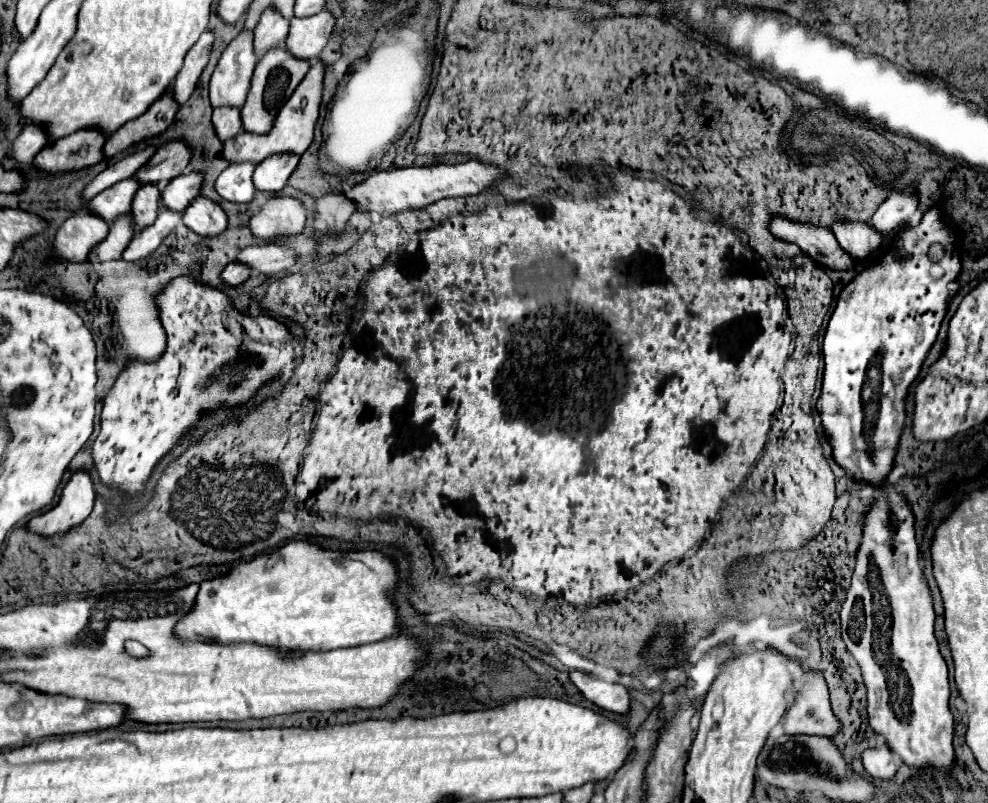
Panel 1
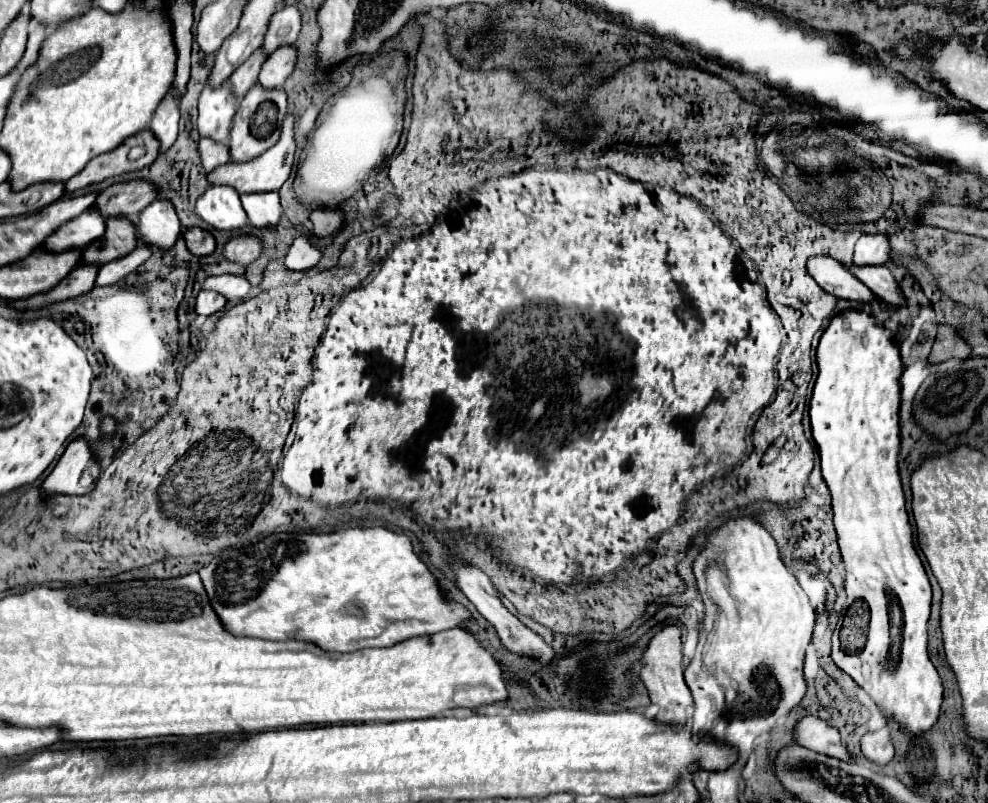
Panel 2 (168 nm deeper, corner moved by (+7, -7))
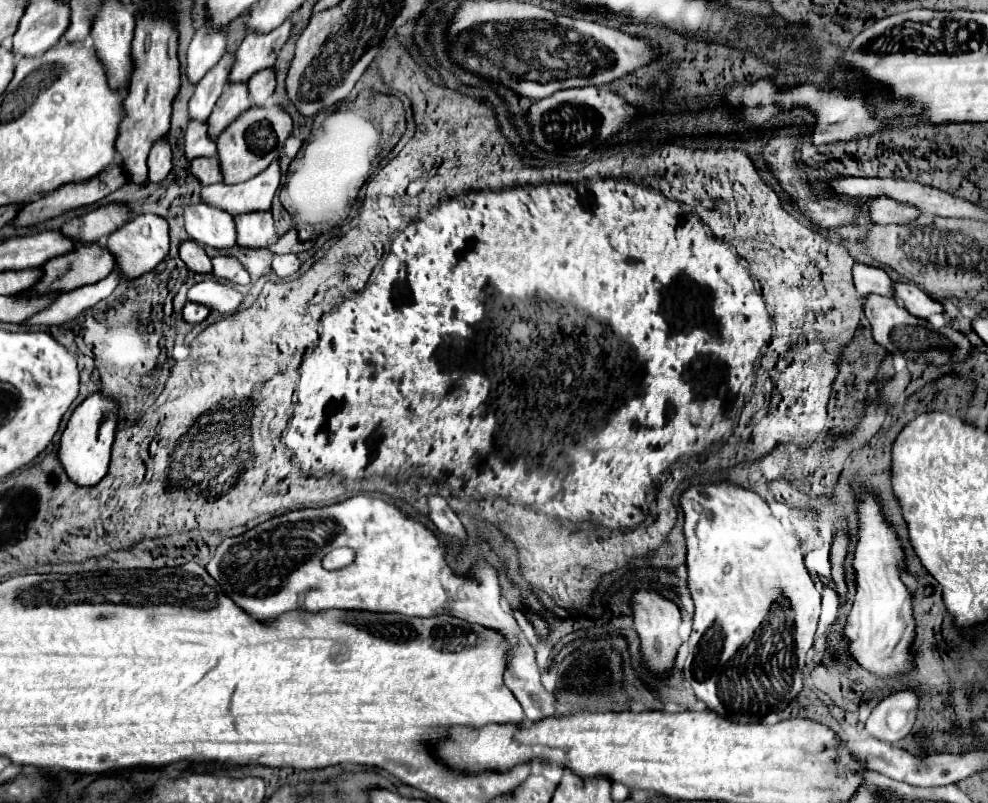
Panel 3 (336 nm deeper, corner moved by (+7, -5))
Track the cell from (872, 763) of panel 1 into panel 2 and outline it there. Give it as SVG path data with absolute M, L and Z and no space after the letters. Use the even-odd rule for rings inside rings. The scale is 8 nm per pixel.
M889 728L867 732L861 738L861 752L867 760L875 762L877 766L887 766L893 760L893 744L889 738Z

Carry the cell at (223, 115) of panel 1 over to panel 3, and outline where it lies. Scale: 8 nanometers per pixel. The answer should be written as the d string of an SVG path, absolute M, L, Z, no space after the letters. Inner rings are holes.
M197 158L191 162L191 174L201 182L201 186L209 186L209 184L217 184L221 182L221 172L219 172L219 164L217 158Z

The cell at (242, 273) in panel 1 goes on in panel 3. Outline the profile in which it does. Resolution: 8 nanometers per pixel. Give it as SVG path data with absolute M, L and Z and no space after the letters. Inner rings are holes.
M187 302L185 308L183 308L183 320L185 320L187 324L201 324L207 316L209 316L209 310L207 310L203 304Z

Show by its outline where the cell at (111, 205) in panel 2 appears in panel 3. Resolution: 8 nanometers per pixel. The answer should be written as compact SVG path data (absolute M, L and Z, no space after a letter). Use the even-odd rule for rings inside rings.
M113 204L101 206L87 216L79 216L63 224L61 234L71 238L75 244L95 244L109 236L109 232L115 232L125 224L129 216L121 212L121 208L113 208Z

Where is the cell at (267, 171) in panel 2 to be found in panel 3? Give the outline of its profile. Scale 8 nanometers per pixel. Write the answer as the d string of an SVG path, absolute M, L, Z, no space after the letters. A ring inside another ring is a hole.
M275 160L265 172L247 180L245 184L213 184L201 190L201 200L209 206L229 212L231 216L249 214L249 212L267 212L271 208L273 194L279 186L279 160Z

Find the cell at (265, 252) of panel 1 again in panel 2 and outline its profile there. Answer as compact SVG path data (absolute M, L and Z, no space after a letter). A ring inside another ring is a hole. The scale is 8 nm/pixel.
M221 274L221 276L209 276L203 282L203 288L207 290L215 290L221 292L225 298L229 300L237 300L237 298L247 298L249 294L249 280L245 276L235 276L235 274Z

